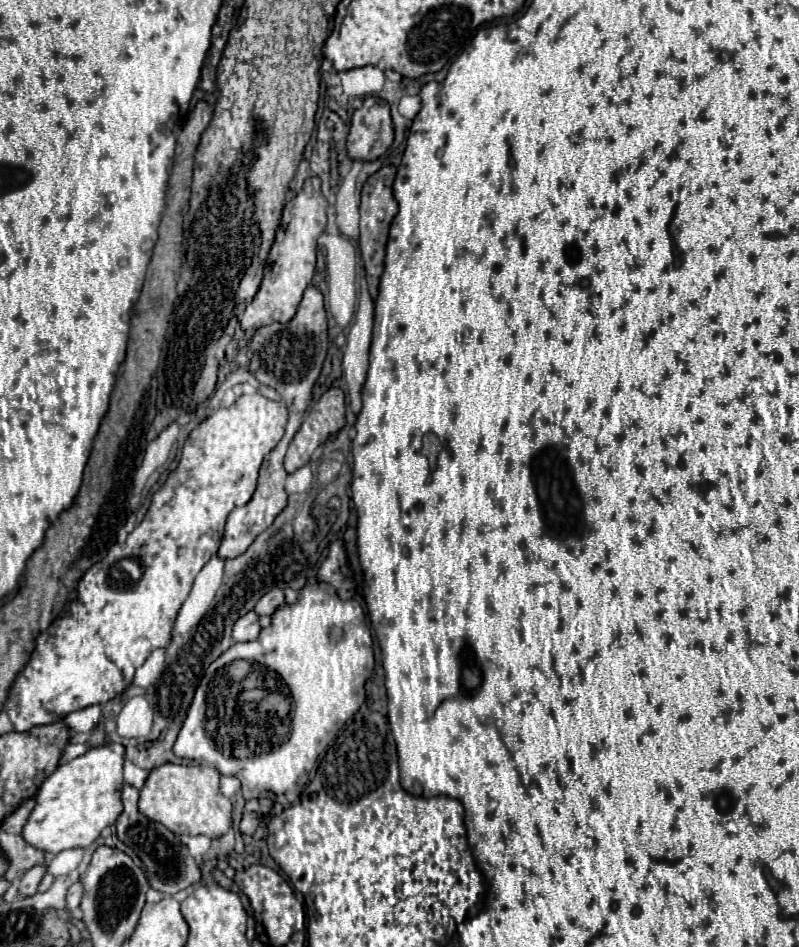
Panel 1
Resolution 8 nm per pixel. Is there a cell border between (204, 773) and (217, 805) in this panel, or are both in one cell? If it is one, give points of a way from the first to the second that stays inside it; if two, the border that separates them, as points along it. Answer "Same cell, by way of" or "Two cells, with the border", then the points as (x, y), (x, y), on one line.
Same cell, by way of (208, 791)

